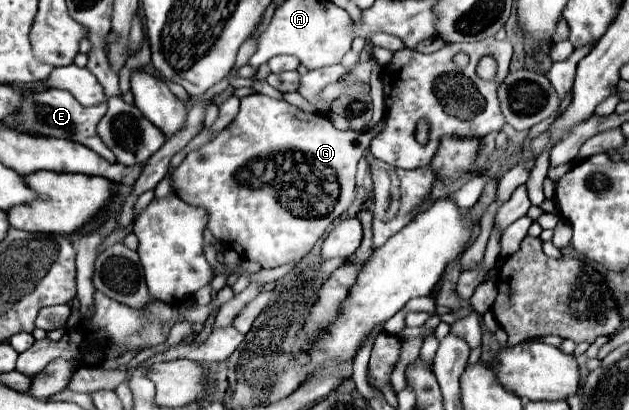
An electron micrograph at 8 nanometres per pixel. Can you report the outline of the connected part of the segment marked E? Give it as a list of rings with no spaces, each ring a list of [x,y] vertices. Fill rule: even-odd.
[[[48,89],[48,91],[42,91],[42,93],[28,93],[28,95],[24,95],[24,101],[20,105],[18,125],[26,133],[72,139],[72,141],[82,143],[84,147],[96,151],[108,163],[118,163],[116,157],[112,155],[112,151],[106,147],[106,143],[100,139],[100,135],[96,131],[96,127],[98,127],[100,119],[104,117],[104,113],[106,113],[106,103],[84,107],[84,105],[80,105],[74,99],[74,95],[70,91],[66,91],[66,89]]]

